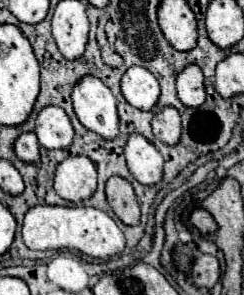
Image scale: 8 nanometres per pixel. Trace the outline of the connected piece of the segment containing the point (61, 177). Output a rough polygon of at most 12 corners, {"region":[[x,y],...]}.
{"region":[[85,155],[57,165],[55,191],[79,203],[97,189],[97,167]]}

